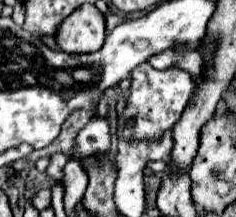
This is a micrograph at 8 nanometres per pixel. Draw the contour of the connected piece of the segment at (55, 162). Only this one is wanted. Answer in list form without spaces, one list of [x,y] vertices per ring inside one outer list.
[[[56,153],[50,158],[50,169],[46,170],[46,173],[53,177],[52,179],[60,184],[63,184],[63,168],[68,162],[66,155],[62,153]]]

